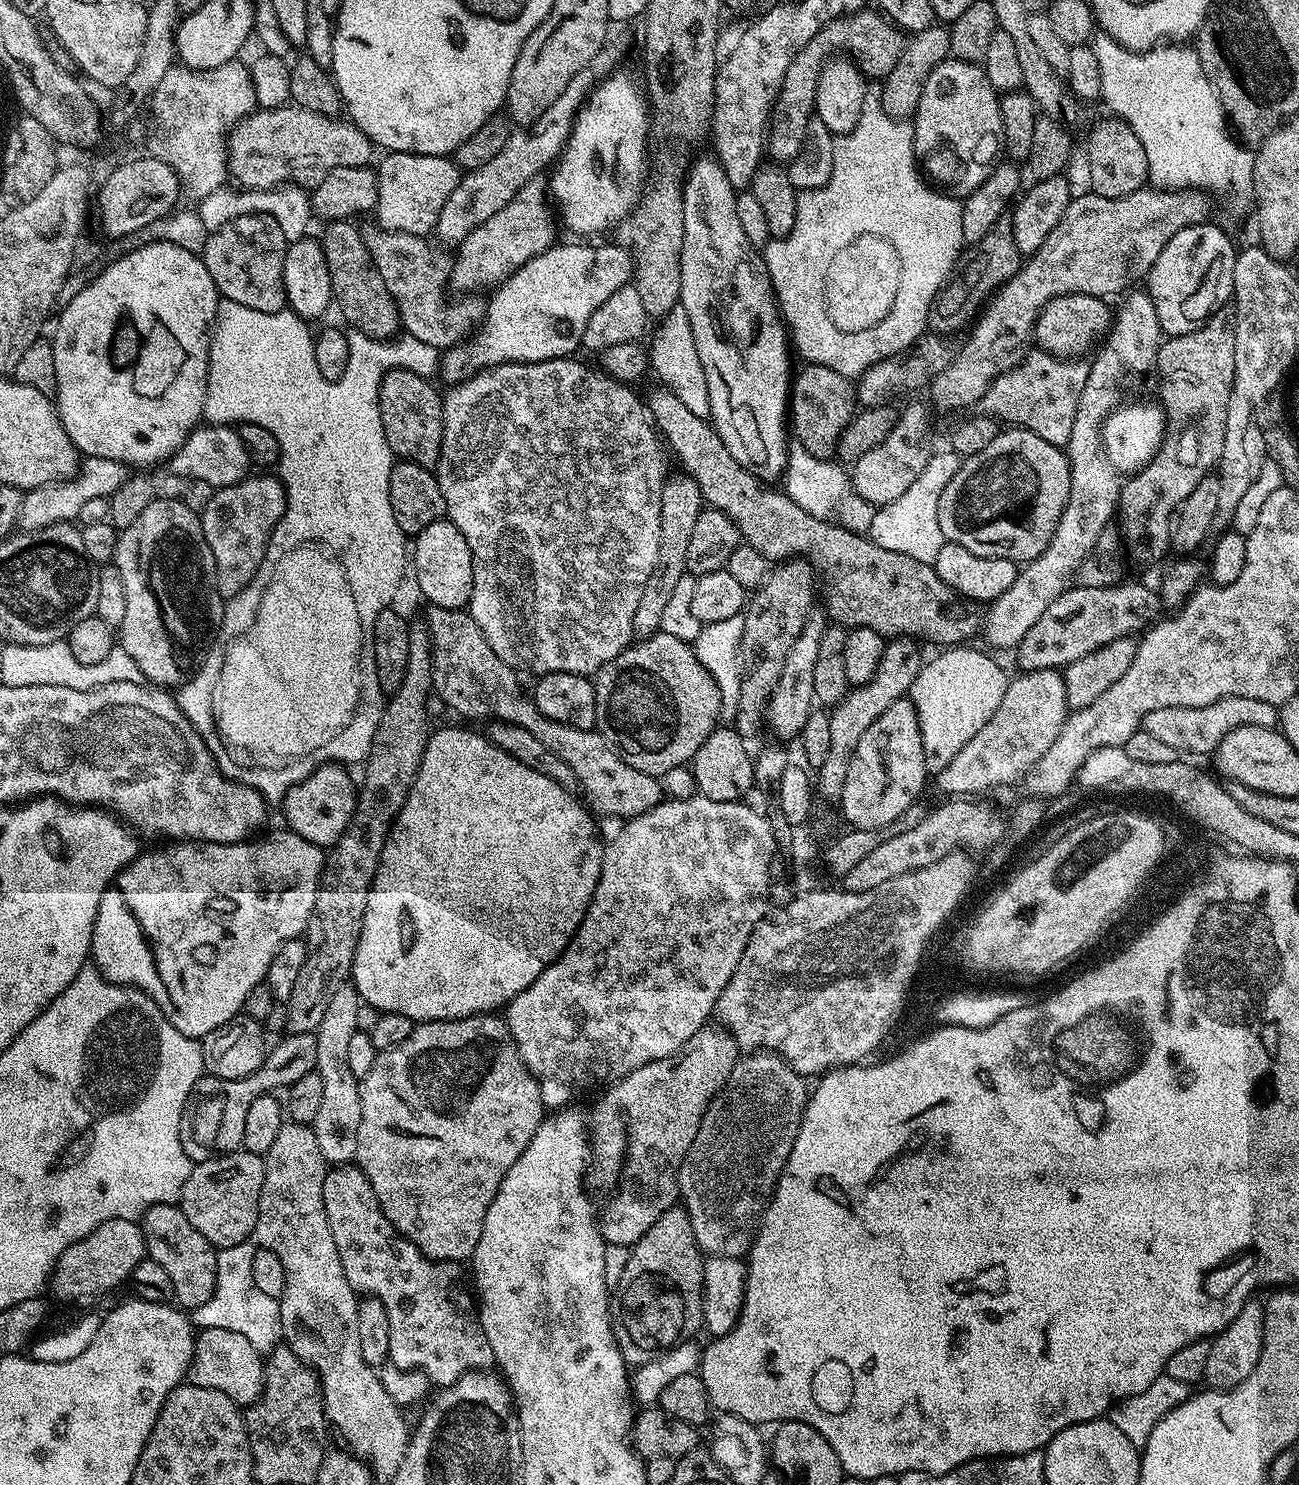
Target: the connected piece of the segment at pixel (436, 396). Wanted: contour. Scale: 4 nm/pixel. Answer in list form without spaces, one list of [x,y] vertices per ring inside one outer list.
[[[404,368],[390,369],[381,379],[380,417],[382,430],[386,430],[386,442],[390,442],[390,450],[396,460],[409,460],[423,468],[435,469],[440,460],[442,438],[444,437],[444,396],[435,388],[433,381],[420,377]]]

